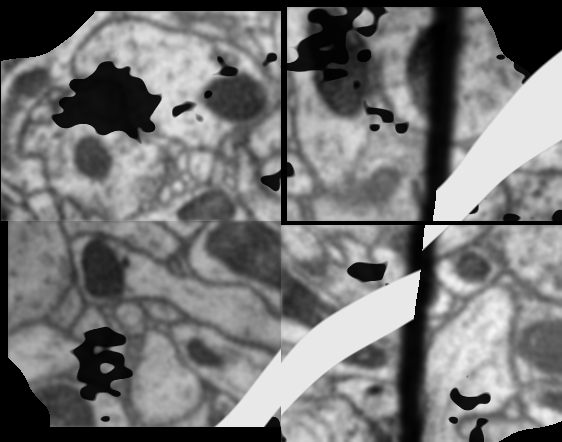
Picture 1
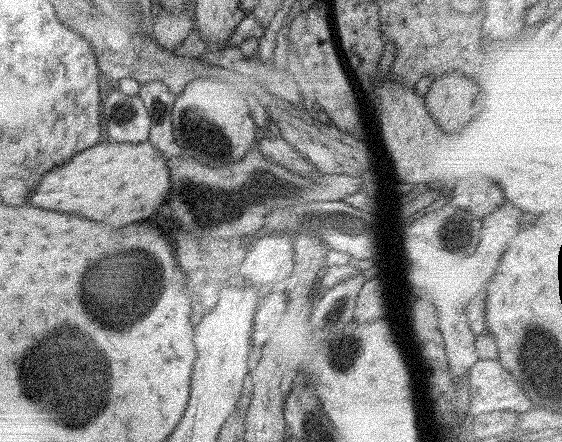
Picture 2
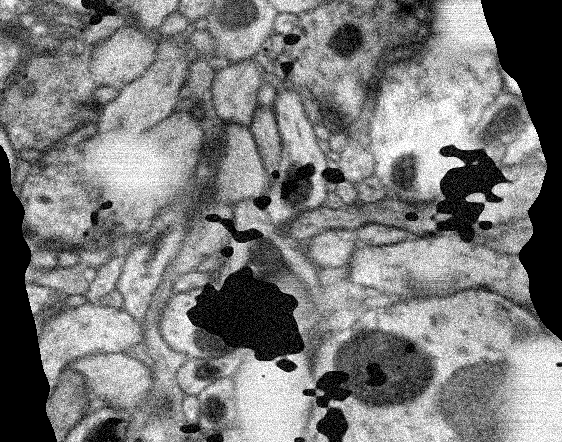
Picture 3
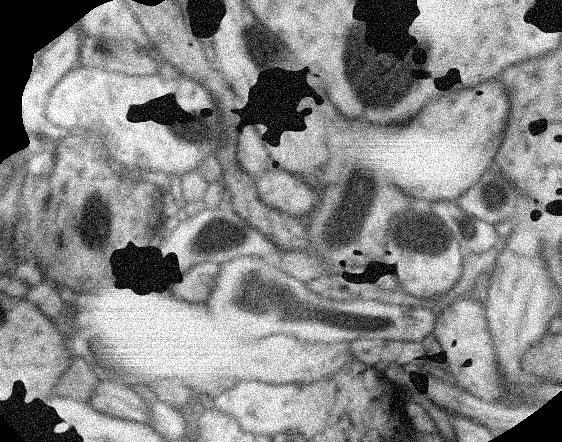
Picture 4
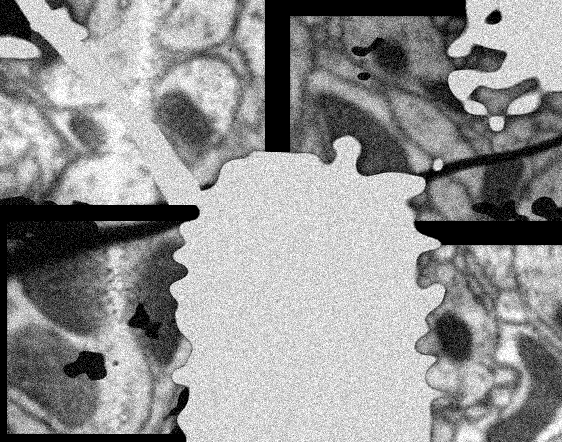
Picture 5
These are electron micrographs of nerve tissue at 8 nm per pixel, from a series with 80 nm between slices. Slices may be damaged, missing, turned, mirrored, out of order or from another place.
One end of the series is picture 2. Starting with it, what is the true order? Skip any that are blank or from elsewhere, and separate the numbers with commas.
2, 3, 4, 1, 5

